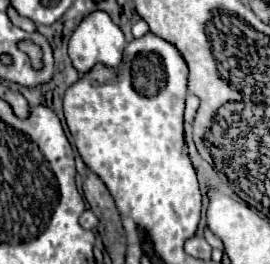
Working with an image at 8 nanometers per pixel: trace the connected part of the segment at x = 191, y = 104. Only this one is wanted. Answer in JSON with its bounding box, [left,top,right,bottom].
[184,94,200,122]

